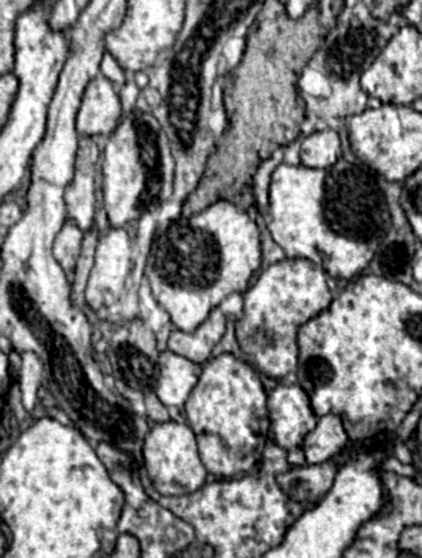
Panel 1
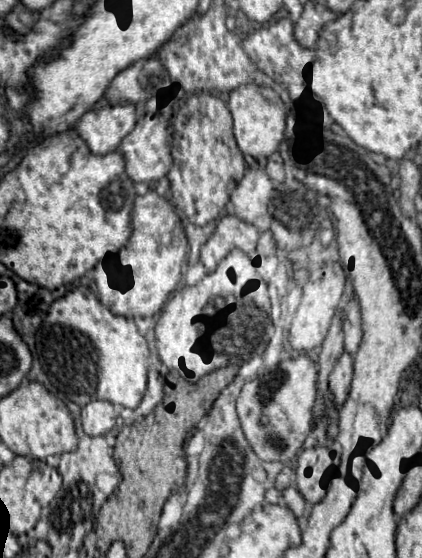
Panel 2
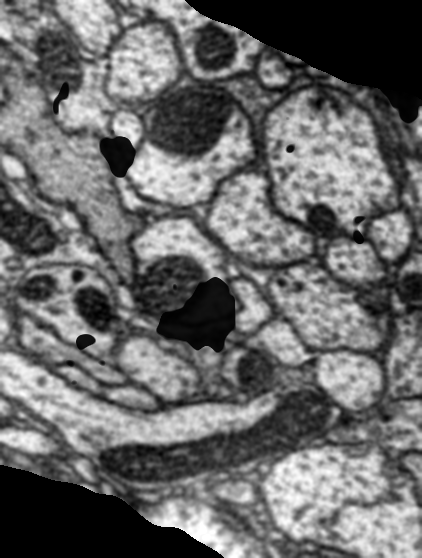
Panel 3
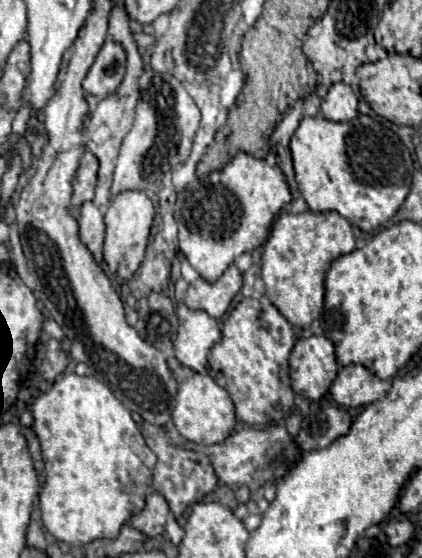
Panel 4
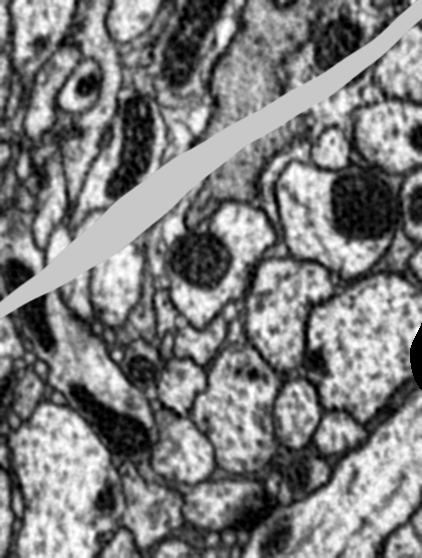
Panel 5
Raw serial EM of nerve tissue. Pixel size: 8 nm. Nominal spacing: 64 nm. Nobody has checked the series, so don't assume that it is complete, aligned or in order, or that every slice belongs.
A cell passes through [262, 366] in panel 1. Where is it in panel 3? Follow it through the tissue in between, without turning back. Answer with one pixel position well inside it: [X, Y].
[242, 216]

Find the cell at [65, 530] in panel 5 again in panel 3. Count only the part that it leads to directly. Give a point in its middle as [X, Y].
[357, 499]

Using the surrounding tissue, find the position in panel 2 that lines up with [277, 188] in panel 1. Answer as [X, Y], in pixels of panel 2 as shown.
[139, 389]

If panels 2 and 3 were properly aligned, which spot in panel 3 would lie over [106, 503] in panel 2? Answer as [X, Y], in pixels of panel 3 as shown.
[44, 98]

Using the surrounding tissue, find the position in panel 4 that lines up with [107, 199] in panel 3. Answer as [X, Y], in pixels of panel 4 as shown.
[270, 109]

